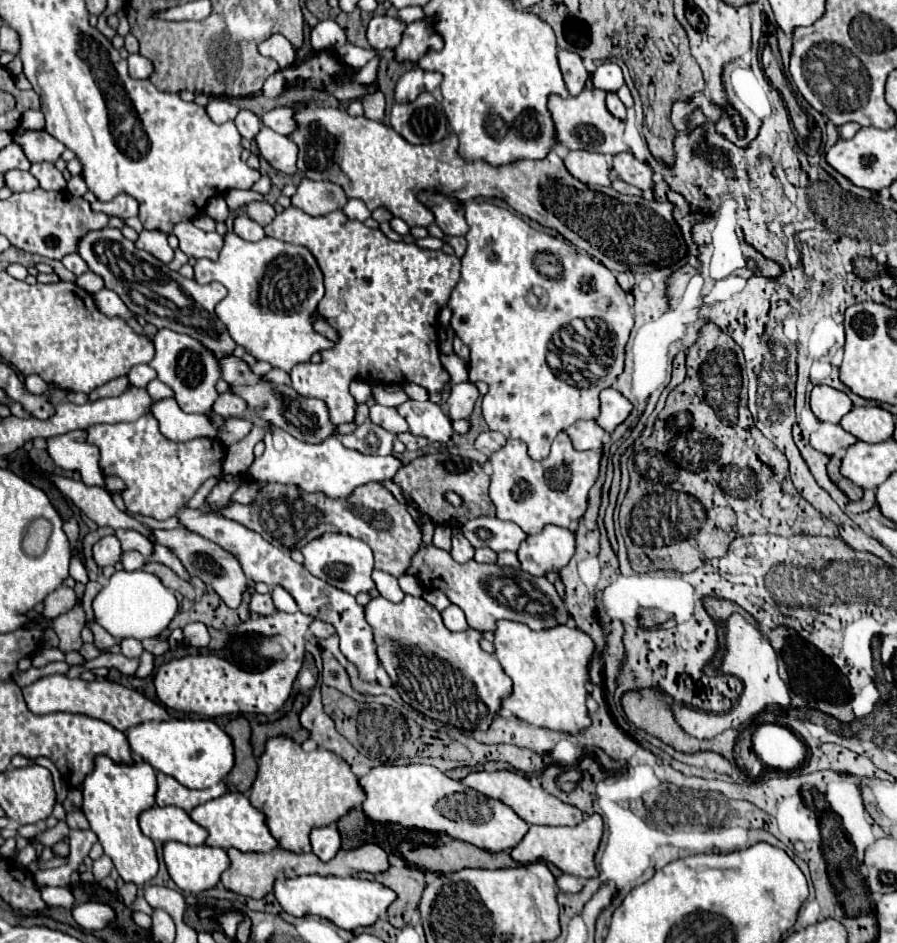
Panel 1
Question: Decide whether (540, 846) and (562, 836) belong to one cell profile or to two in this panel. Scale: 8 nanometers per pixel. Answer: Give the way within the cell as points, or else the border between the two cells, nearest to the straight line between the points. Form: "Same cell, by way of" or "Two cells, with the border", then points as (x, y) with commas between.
Same cell, by way of (551, 835)

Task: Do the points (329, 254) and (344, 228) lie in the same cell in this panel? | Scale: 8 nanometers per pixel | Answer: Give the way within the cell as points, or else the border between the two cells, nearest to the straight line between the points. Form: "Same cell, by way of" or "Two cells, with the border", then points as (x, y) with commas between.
Same cell, by way of (324, 251)

